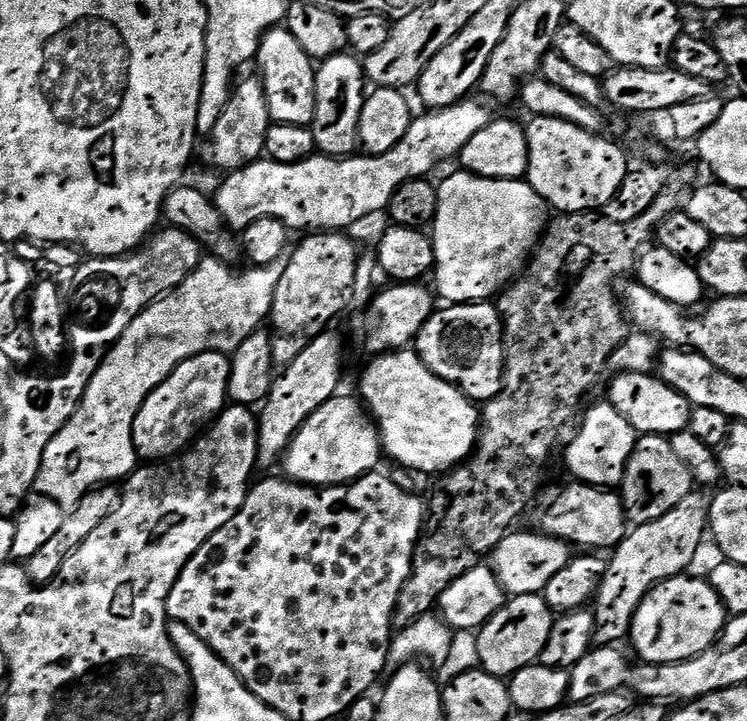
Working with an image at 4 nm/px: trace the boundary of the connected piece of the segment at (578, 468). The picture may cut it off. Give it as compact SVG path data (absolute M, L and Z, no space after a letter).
M601 402L585 414L576 437L568 444L564 460L579 483L612 490L624 482L624 471L637 439L638 434L630 426L630 422L626 422L626 418L622 418L622 414L618 414L612 404Z

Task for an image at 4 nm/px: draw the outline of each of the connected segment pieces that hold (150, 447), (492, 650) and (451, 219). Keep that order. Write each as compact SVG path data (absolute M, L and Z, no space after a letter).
M207 350L180 363L170 378L147 396L132 427L132 441L139 459L160 462L179 455L224 410L228 400L230 364L227 353Z
M543 595L513 596L484 623L478 632L478 658L480 668L491 676L507 678L518 670L539 661L542 650L552 633L554 613Z
M456 170L453 176L439 181L436 223L430 232L436 255L434 277L438 296L440 291L441 298L449 305L491 301L524 271L549 223L548 205L524 180L491 180Z

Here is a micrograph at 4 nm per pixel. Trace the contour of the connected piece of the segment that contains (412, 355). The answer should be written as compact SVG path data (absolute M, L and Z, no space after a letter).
M397 350L380 354L364 372L360 380L359 399L366 405L367 411L374 417L380 429L382 448L404 468L413 468L416 472L436 472L444 474L464 463L476 447L476 438L480 431L480 412L477 405L469 400L453 384L438 378L420 360L415 350Z

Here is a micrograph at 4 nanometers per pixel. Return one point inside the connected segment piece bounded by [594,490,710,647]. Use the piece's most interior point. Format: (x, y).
(650, 553)

